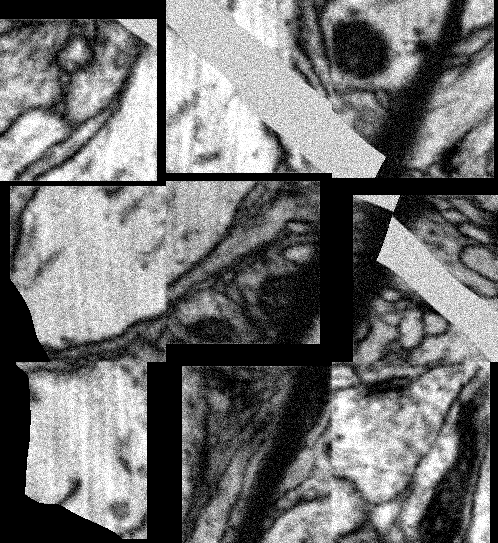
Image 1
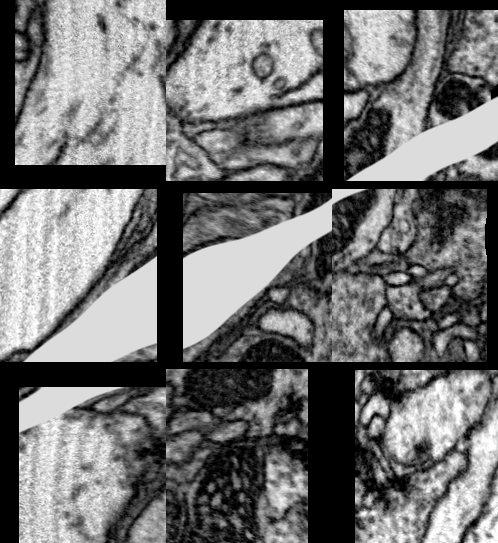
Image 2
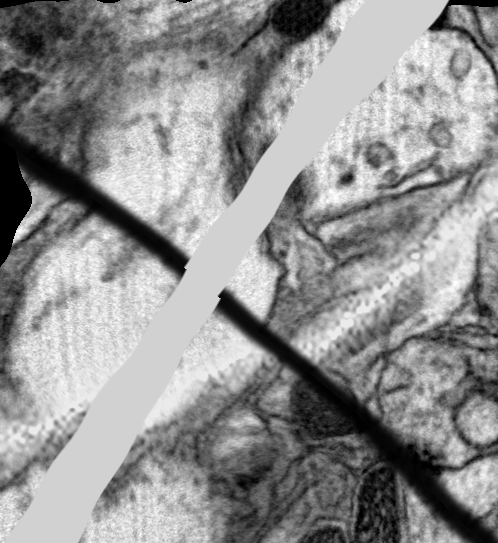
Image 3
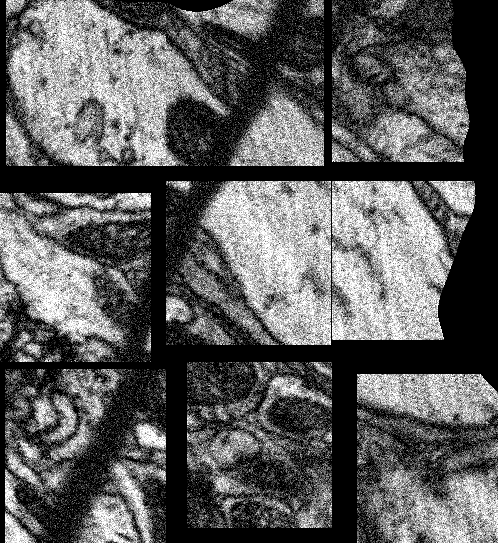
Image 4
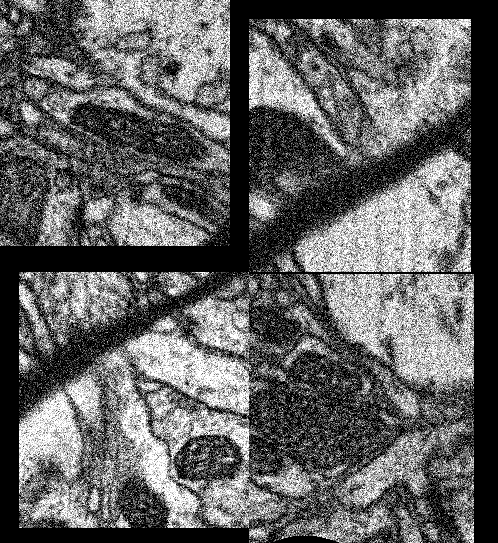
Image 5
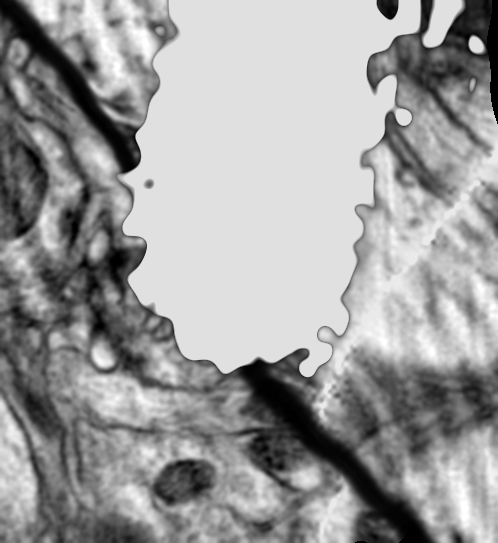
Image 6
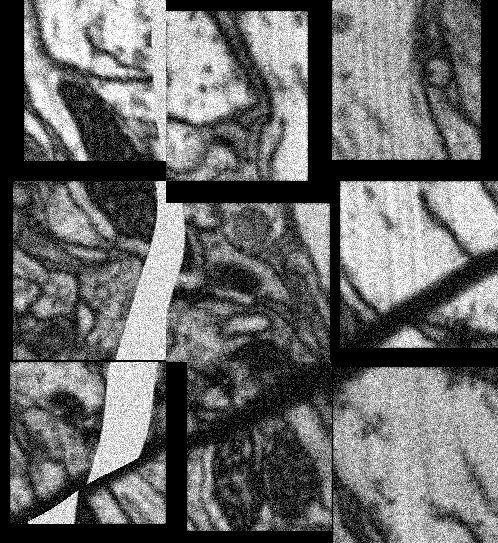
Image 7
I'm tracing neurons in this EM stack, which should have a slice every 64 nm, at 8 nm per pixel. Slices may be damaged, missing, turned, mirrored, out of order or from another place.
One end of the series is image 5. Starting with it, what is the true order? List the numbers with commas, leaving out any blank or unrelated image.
5, 6, 4, 1, 3, 2, 7

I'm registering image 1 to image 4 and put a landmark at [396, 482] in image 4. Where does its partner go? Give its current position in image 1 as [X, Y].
[130, 391]

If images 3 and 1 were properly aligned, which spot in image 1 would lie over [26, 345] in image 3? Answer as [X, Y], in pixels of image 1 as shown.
[32, 291]

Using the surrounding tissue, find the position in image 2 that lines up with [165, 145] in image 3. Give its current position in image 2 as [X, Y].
[105, 41]

